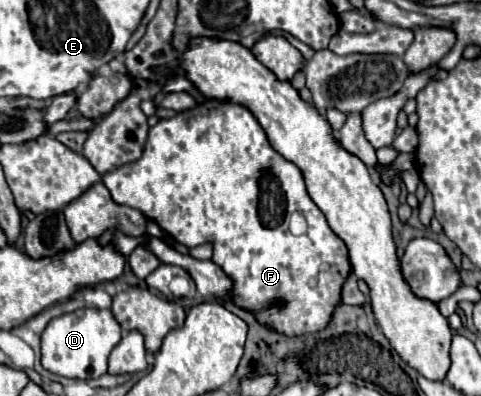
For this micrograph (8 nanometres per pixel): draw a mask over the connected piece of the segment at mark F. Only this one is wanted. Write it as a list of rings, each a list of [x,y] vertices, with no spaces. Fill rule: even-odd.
[[[203,100],[199,102],[195,108],[191,110],[185,110],[185,112],[179,112],[175,114],[173,118],[167,118],[167,120],[159,120],[153,128],[149,128],[149,138],[145,142],[145,150],[141,154],[141,158],[137,162],[129,162],[109,174],[103,176],[103,184],[107,186],[107,190],[111,192],[111,198],[117,202],[117,204],[123,204],[123,206],[131,206],[131,208],[137,208],[141,210],[149,220],[157,222],[161,230],[165,230],[167,234],[171,234],[177,242],[181,242],[183,246],[187,248],[195,248],[199,244],[213,244],[215,246],[215,258],[213,262],[217,266],[221,266],[225,270],[227,276],[233,278],[233,302],[241,308],[247,308],[251,310],[259,322],[275,328],[277,332],[283,332],[287,336],[299,336],[299,334],[309,334],[309,332],[317,332],[317,330],[323,330],[335,310],[335,304],[341,300],[341,286],[345,282],[345,278],[349,276],[351,272],[351,262],[349,262],[349,252],[347,252],[347,246],[345,242],[329,228],[323,212],[315,206],[315,202],[309,198],[307,194],[307,188],[305,188],[305,182],[303,182],[303,174],[301,170],[285,160],[283,156],[279,156],[273,146],[269,144],[263,128],[259,126],[259,122],[255,120],[255,116],[245,108],[245,106],[239,106],[239,104],[231,104],[231,102],[221,102],[221,100]],[[295,210],[301,210],[307,218],[307,224],[309,224],[309,230],[303,234],[303,236],[293,236],[289,232],[289,214],[295,212]],[[277,298],[283,298],[287,304],[285,306],[279,306],[277,304]]]

